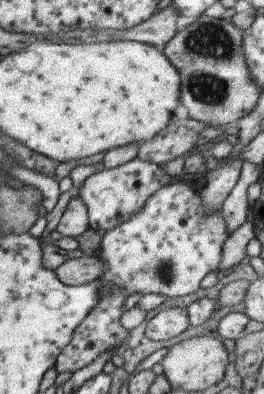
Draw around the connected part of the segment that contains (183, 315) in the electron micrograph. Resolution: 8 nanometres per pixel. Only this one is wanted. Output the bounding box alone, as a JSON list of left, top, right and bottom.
[145,308,188,341]

